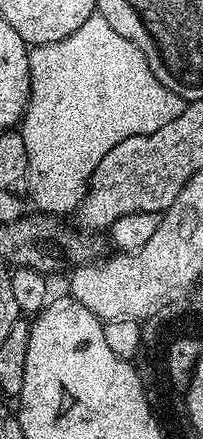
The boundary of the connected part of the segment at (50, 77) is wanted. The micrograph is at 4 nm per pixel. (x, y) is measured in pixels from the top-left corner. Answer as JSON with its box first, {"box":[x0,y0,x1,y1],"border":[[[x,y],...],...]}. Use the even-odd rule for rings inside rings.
{"box":[20,16,182,214],"border":[[[90,16],[80,30],[72,30],[60,42],[31,47],[30,101],[20,125],[24,150],[28,150],[29,203],[42,214],[73,213],[81,204],[100,158],[125,141],[122,136],[92,136],[94,112],[98,118],[100,112],[120,112],[124,108],[176,114],[182,112],[182,100],[152,74],[148,58],[136,45],[116,34],[103,16]]]}

